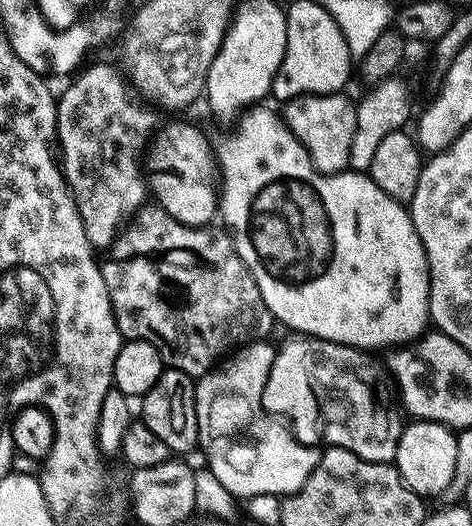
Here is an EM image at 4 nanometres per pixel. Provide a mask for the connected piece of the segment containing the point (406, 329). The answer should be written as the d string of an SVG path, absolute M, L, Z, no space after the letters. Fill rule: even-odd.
M259 104L248 109L238 121L239 132L231 143L218 155L217 166L221 171L221 218L227 221L235 251L249 268L265 304L271 310L271 317L276 322L287 325L288 331L298 332L313 338L324 338L326 342L336 342L346 346L355 346L364 352L376 352L382 346L398 348L406 343L416 341L429 326L429 264L425 248L413 228L411 215L404 203L390 198L371 179L367 172L344 172L342 174L321 174L311 164L301 143L293 136L290 129L278 113L266 110L266 105Z

